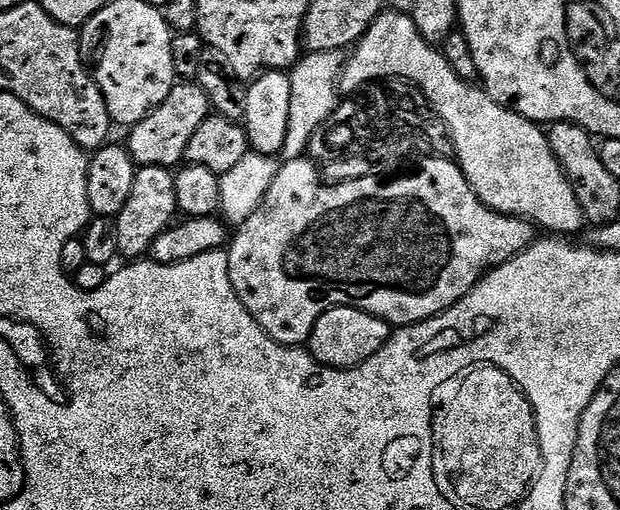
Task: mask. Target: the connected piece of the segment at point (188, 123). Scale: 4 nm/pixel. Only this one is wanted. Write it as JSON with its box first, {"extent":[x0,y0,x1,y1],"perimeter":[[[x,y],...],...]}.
{"extent":[125,82,212,168],"perimeter":[[[176,82],[169,97],[165,97],[163,104],[154,107],[141,122],[130,128],[128,135],[131,136],[125,140],[127,152],[139,167],[157,165],[158,167],[178,168],[184,162],[183,154],[186,146],[189,145],[190,138],[193,137],[193,132],[201,126],[201,121],[205,121],[205,117],[209,114],[212,114],[209,97],[205,97],[198,82]]]}

